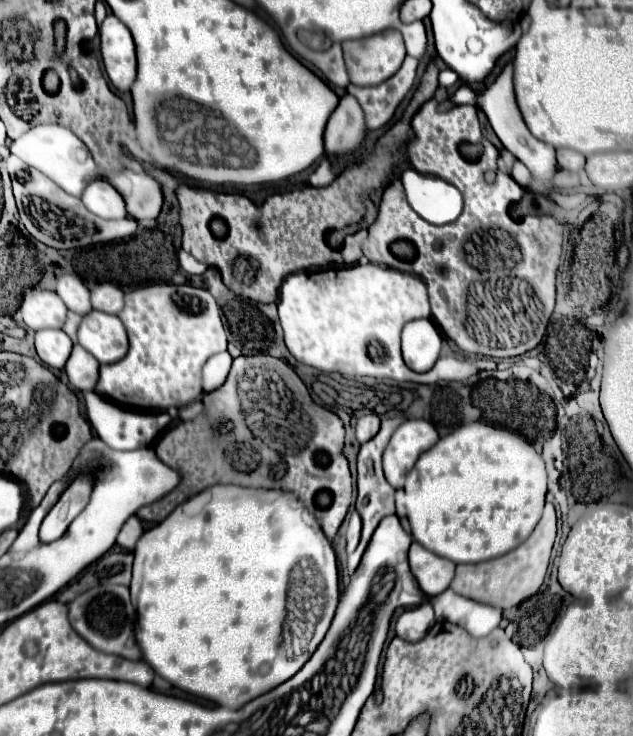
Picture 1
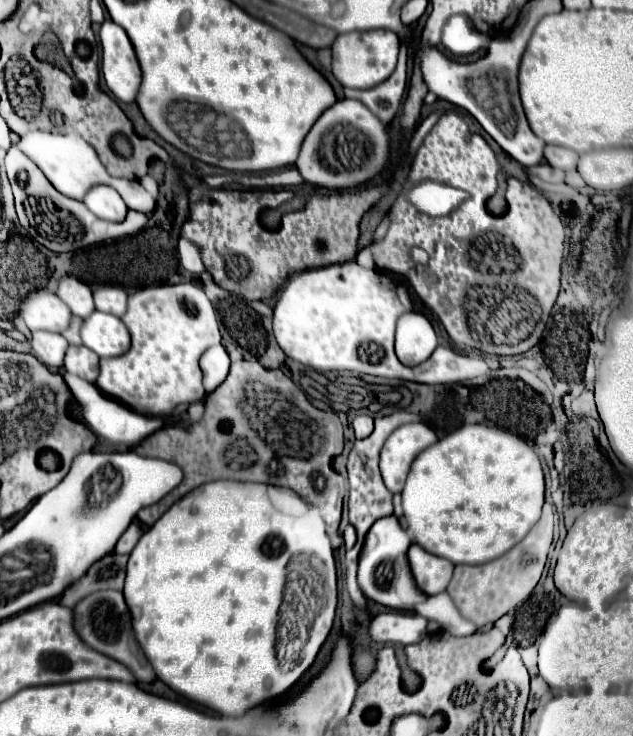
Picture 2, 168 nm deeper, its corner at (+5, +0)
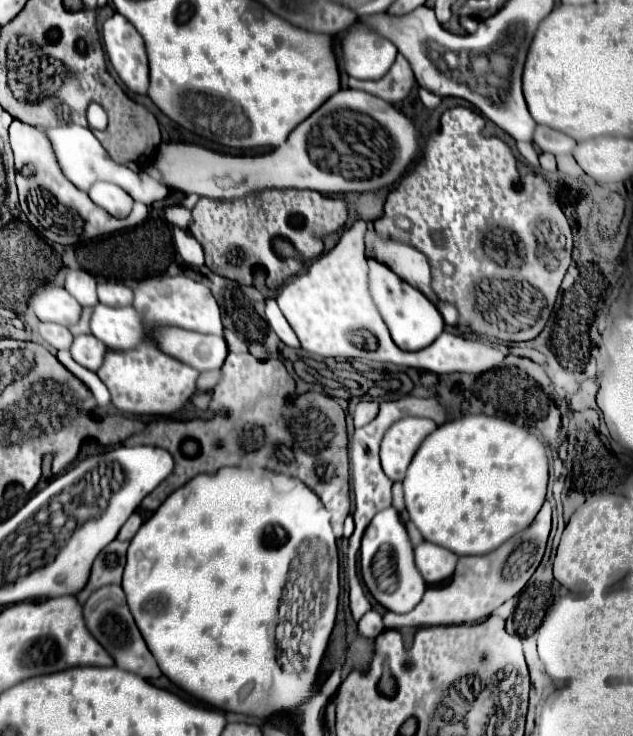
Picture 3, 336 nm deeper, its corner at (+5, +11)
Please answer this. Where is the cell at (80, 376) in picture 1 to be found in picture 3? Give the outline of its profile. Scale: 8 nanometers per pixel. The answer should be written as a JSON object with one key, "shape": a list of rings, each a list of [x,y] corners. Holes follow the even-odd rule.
{"shape":[[[85,334],[85,336],[77,336],[73,340],[73,346],[71,346],[71,356],[75,362],[79,362],[81,366],[97,372],[105,360],[105,352],[107,352],[107,346],[101,344],[101,340],[97,340],[95,336],[91,334]]]}

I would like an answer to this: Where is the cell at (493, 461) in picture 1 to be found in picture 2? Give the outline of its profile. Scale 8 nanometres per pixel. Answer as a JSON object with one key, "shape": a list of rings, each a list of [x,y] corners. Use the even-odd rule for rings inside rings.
{"shape":[[[481,423],[463,425],[439,439],[433,447],[427,447],[413,461],[401,492],[405,519],[409,523],[407,535],[425,551],[449,559],[455,565],[481,565],[501,557],[529,533],[541,515],[543,493],[545,481],[539,457],[521,437]]]}

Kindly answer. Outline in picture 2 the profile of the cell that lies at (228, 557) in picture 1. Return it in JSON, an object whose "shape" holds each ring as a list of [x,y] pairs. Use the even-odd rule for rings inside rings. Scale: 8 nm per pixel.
{"shape":[[[211,481],[201,485],[193,491],[193,503],[189,507],[171,505],[169,511],[149,529],[143,533],[135,549],[131,551],[127,563],[127,579],[125,579],[125,601],[133,617],[133,631],[135,637],[147,655],[149,663],[153,665],[155,675],[169,685],[179,695],[201,703],[221,715],[243,715],[249,711],[245,707],[245,687],[253,687],[253,667],[261,663],[261,667],[273,667],[275,655],[275,641],[277,641],[277,603],[281,603],[281,591],[285,587],[285,567],[291,559],[289,551],[285,551],[285,543],[289,543],[289,535],[293,535],[293,523],[285,523],[281,519],[281,509],[275,507],[273,499],[269,497],[269,485],[263,483],[239,483],[239,481]]]}

